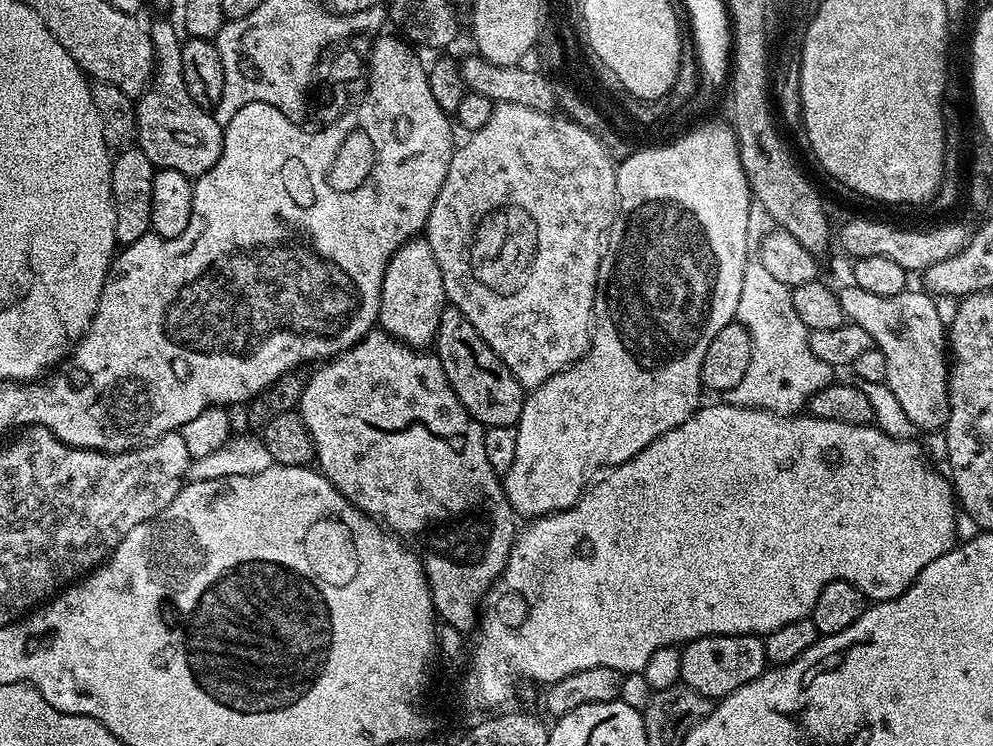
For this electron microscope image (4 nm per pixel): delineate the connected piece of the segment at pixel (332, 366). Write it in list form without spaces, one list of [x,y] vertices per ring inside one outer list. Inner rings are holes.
[[[373,330],[364,335],[364,339],[356,344],[352,348],[346,349],[340,356],[333,356],[331,360],[321,363],[320,368],[316,373],[309,375],[307,377],[307,383],[304,386],[304,393],[302,393],[298,405],[298,413],[303,420],[305,426],[308,428],[309,434],[312,436],[312,441],[315,444],[315,463],[318,465],[318,471],[326,477],[330,483],[332,483],[335,488],[340,491],[341,494],[345,496],[352,504],[356,505],[364,511],[367,516],[373,518],[379,518],[384,527],[388,529],[389,532],[395,534],[401,541],[407,542],[420,557],[420,563],[424,566],[424,573],[428,575],[428,585],[432,591],[432,605],[436,608],[436,615],[445,624],[449,624],[452,627],[459,628],[461,630],[468,630],[468,627],[475,625],[478,620],[478,613],[481,611],[482,605],[485,603],[486,597],[492,590],[493,584],[500,579],[500,575],[504,573],[504,567],[508,561],[508,555],[512,549],[512,543],[516,541],[518,535],[518,517],[515,512],[512,511],[510,502],[506,498],[504,493],[504,485],[502,483],[501,477],[494,471],[490,466],[490,462],[486,462],[486,446],[484,445],[484,428],[474,417],[468,413],[462,406],[462,402],[458,402],[458,398],[454,394],[454,390],[450,386],[450,382],[446,378],[446,374],[442,370],[440,365],[440,360],[428,350],[417,350],[411,348],[408,344],[403,344],[401,340],[396,340],[386,331],[383,330]]]

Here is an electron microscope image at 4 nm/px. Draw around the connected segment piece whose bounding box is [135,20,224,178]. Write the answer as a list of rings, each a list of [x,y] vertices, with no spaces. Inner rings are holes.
[[[168,20],[150,28],[156,51],[156,71],[150,87],[135,101],[136,140],[157,169],[169,168],[189,178],[206,175],[218,162],[224,149],[224,130],[209,109],[198,106],[184,85],[182,74],[181,33]]]

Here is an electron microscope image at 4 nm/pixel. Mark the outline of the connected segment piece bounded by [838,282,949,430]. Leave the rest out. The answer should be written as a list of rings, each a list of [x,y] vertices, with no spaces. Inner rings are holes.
[[[851,282],[845,284],[838,292],[844,315],[870,334],[873,345],[886,358],[886,383],[906,410],[906,418],[910,418],[917,429],[943,429],[948,422],[949,361],[946,359],[946,325],[937,301],[924,290],[883,296],[870,294]]]

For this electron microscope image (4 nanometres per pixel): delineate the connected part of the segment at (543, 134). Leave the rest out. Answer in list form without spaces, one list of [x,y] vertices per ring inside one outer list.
[[[496,104],[490,119],[482,130],[471,133],[464,145],[457,147],[452,153],[450,170],[446,170],[446,182],[442,182],[442,190],[438,190],[438,198],[434,198],[434,206],[430,210],[426,239],[434,258],[438,262],[438,270],[442,270],[442,282],[447,303],[453,308],[462,310],[462,314],[478,330],[478,334],[502,358],[502,362],[518,378],[525,390],[542,386],[546,378],[558,374],[569,364],[584,357],[592,343],[592,307],[596,297],[596,279],[600,269],[600,257],[606,251],[608,233],[612,223],[616,221],[618,197],[616,195],[616,164],[613,157],[608,156],[603,143],[591,127],[578,125],[575,121],[557,114],[540,113],[530,110],[530,106],[514,106],[513,104]]]

